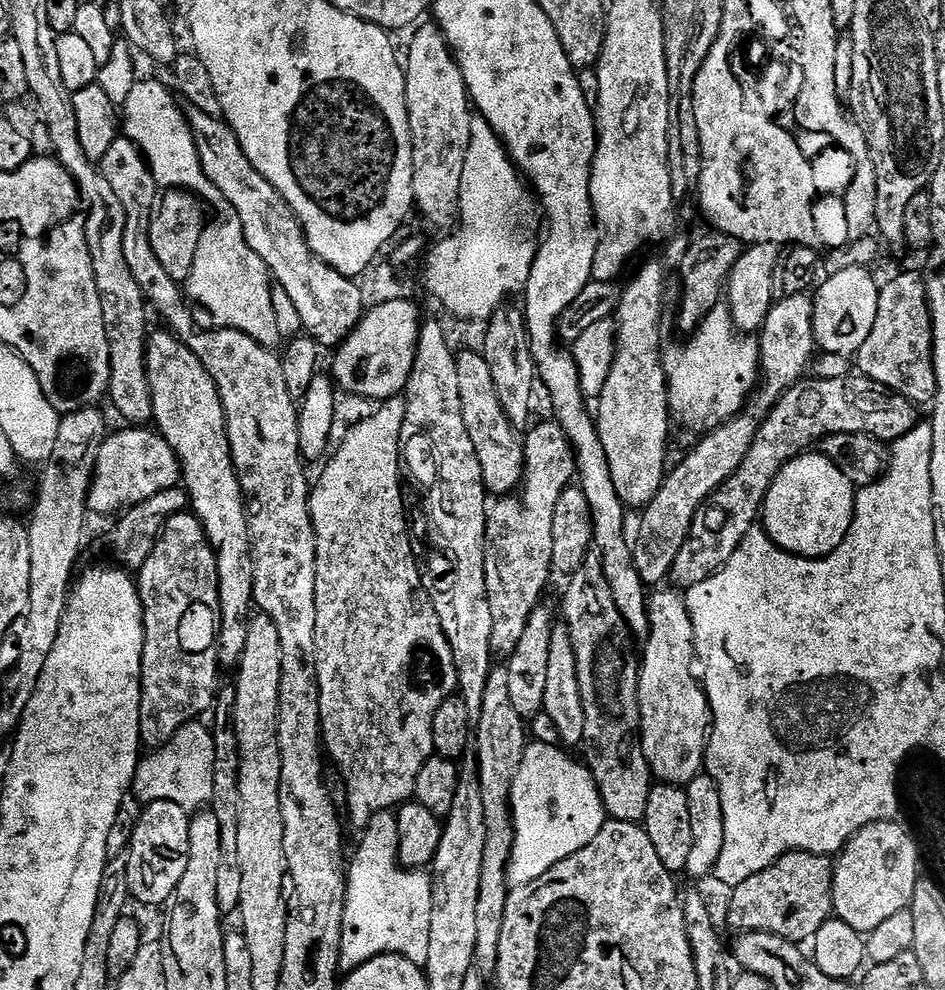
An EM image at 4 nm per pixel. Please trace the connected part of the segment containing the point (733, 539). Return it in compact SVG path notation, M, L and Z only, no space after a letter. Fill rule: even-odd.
M849 374L842 378L808 379L797 380L781 396L760 424L750 454L742 458L742 466L694 514L694 526L690 526L690 534L682 550L678 550L678 558L674 558L670 580L677 584L673 584L677 589L687 590L698 586L698 582L706 582L706 578L730 562L742 538L757 523L766 494L786 462L819 445L830 434L866 434L891 442L905 436L918 422L917 405L868 376Z

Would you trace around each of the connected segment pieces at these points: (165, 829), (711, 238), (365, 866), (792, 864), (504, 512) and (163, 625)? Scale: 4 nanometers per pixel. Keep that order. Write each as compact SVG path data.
M159 800L147 805L140 813L133 832L133 838L126 851L128 857L128 891L131 899L140 904L167 904L170 894L182 882L182 874L186 874L186 862L190 858L190 814L178 802Z
M715 230L707 231L685 250L680 260L680 313L676 316L676 324L684 334L695 332L713 308L721 303L727 278L742 251L739 240Z
M391 811L379 812L370 818L368 827L363 829L360 845L356 848L356 853L351 853L350 863L346 868L346 879L348 882L348 893L344 899L344 913L342 914L342 946L340 947L340 970L347 974L353 972L358 966L370 962L379 956L401 956L410 962L424 966L428 962L428 914L430 911L430 880L423 871L405 870L400 866L400 831L396 825L395 815Z
M788 852L766 870L754 874L754 878L746 878L746 882L731 889L729 922L740 934L769 932L793 942L811 941L817 930L833 915L833 867L829 857L809 852Z
M552 418L534 424L527 429L528 436L526 432L523 437L524 478L518 495L499 497L489 507L486 522L486 594L490 598L490 615L494 621L494 630L490 630L490 646L496 658L507 658L514 654L526 630L526 622L530 622L530 614L541 607L540 595L548 584L548 575L554 572L554 510L558 506L558 498L562 498L564 491L577 479L576 451L572 449L570 438L566 438L566 430L562 430L562 426Z
M191 511L174 514L164 521L164 531L156 539L150 558L138 570L140 605L144 607L144 653L140 671L140 743L155 750L167 744L180 728L193 723L213 707L218 695L216 668L220 587L218 562L202 522Z

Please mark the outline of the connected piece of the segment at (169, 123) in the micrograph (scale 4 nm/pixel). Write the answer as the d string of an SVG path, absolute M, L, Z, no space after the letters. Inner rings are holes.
M141 79L134 85L129 98L122 105L123 135L140 147L161 189L195 192L201 201L219 205L222 200L220 191L208 181L202 170L185 109L176 105L177 97L169 85L168 88L156 80Z

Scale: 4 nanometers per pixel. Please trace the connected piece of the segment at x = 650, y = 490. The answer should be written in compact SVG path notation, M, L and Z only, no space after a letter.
M648 264L632 281L629 282L628 288L623 289L620 297L620 306L614 313L614 323L616 325L616 357L612 363L612 369L606 380L606 386L602 386L602 394L598 398L597 406L594 408L594 419L596 429L602 438L602 447L606 450L606 458L610 462L610 478L614 478L614 490L618 490L618 498L624 503L625 509L643 510L648 503L658 494L666 475L664 468L664 459L668 456L668 424L670 425L670 413L668 410L668 379L664 373L664 361L662 359L662 347L660 348L660 314L664 310L664 272L656 264Z

